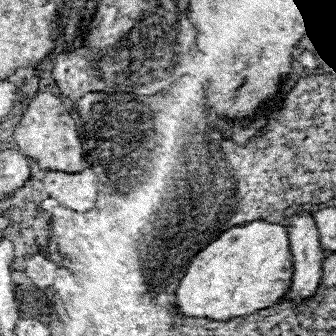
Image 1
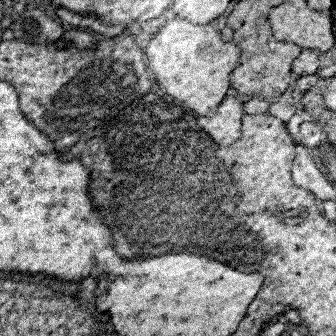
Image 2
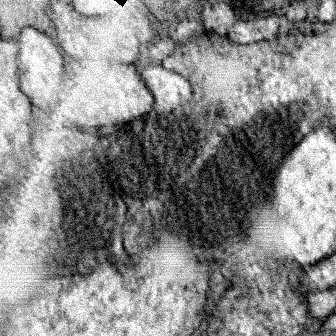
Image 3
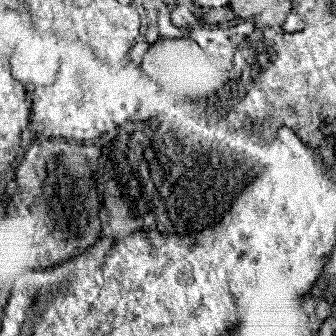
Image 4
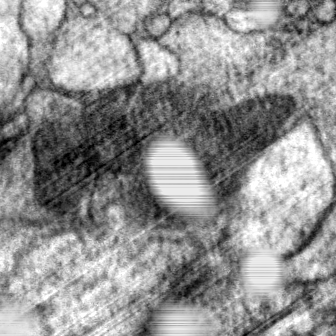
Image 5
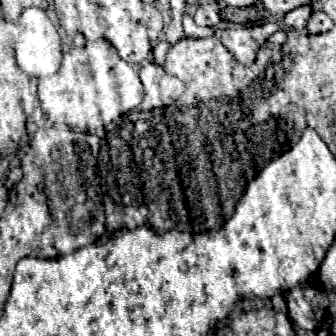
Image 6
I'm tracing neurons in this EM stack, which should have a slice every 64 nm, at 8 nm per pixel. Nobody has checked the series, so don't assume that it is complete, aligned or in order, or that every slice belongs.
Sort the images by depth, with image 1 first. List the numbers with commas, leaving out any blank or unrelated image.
1, 3, 5, 2, 6, 4

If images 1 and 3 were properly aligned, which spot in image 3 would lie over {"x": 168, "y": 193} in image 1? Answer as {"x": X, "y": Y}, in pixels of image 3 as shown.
{"x": 218, "y": 185}

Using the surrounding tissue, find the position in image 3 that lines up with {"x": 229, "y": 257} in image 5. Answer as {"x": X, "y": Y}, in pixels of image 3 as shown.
{"x": 268, "y": 268}

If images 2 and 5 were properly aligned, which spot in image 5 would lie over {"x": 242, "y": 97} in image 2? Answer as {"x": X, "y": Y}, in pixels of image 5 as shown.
{"x": 145, "y": 30}

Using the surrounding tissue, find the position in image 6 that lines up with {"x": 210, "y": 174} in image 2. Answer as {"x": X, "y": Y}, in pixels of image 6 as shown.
{"x": 196, "y": 126}

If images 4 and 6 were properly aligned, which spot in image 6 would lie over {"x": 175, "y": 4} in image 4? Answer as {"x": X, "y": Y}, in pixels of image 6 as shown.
{"x": 199, "y": 4}

